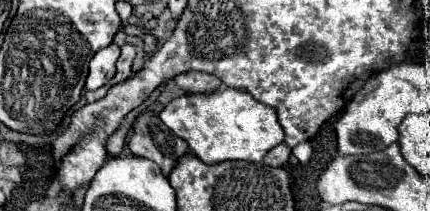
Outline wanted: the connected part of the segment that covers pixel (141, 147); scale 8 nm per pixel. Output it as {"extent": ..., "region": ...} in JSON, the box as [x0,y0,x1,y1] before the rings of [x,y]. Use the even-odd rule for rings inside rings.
{"extent":[128,112,188,176],"region":[[[142,112],[136,118],[128,148],[134,156],[156,162],[162,168],[164,176],[168,176],[176,160],[188,152],[186,142],[182,142],[182,138],[176,138],[176,134],[170,134],[170,130],[162,126],[158,112]]]}

